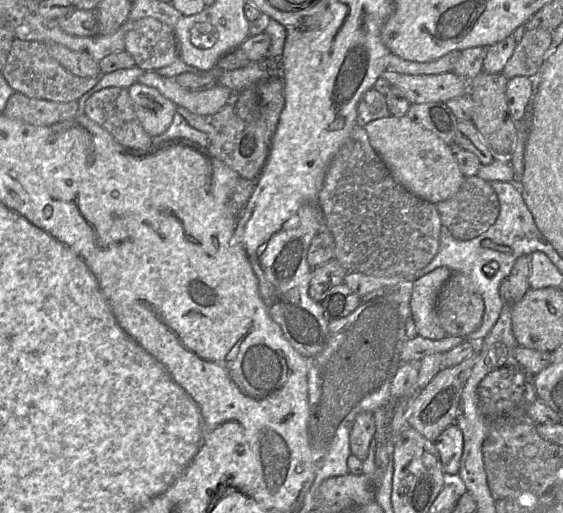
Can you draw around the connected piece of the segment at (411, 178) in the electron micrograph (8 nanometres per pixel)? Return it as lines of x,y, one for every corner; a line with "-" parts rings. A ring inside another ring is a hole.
407,115
373,120
364,126
370,144
393,179
407,191
425,201
437,204
452,198
465,176
454,159
449,145
437,135
412,121

